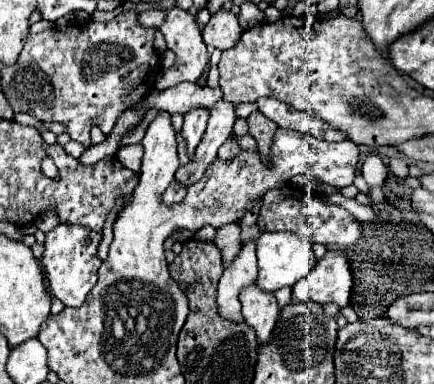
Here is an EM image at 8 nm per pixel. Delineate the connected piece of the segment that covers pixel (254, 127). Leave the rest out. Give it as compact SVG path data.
M257 111L247 117L247 123L249 123L249 135L257 141L257 147L261 149L261 157L267 157L269 145L271 145L271 139L273 139L277 125Z

